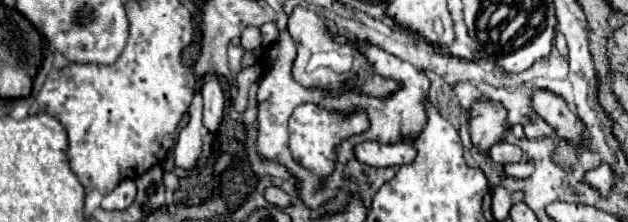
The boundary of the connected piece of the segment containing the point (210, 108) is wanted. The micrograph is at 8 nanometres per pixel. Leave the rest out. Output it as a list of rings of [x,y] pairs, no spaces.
[[[208,70],[204,74],[204,84],[202,84],[202,98],[204,98],[204,126],[210,132],[216,132],[222,120],[222,112],[224,112],[224,94],[222,88],[218,84],[218,74]]]

